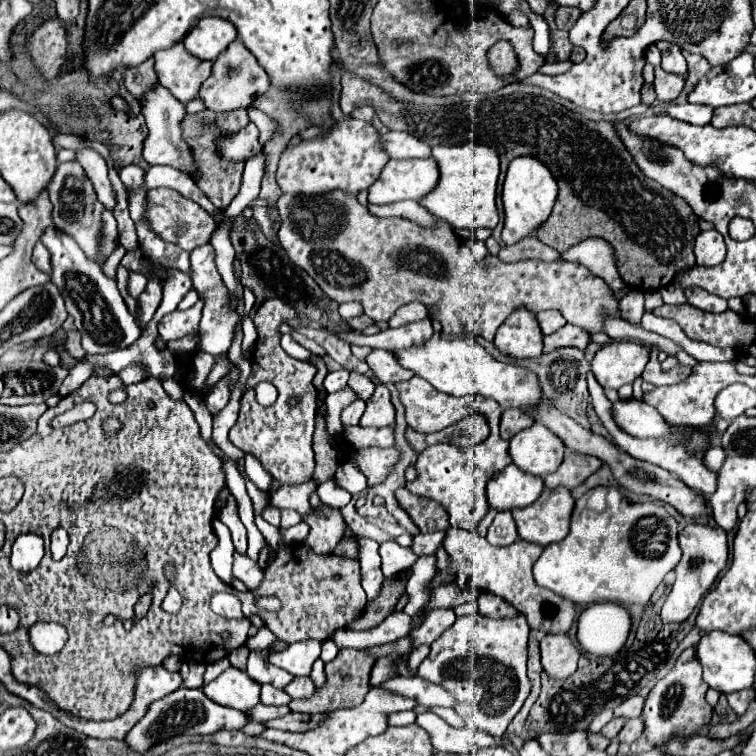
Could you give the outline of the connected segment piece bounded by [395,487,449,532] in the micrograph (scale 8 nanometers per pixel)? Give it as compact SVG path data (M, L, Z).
M404 487L395 492L395 498L401 504L401 508L409 512L411 520L417 524L417 528L421 532L437 532L437 530L447 530L449 528L447 512L435 500L419 498Z

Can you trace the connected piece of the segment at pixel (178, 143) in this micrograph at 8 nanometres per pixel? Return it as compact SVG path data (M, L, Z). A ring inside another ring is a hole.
M159 86L155 88L153 92L149 92L145 96L145 102L143 102L143 116L147 120L147 126L149 126L149 136L147 136L147 144L143 148L143 158L155 166L155 164L163 164L163 166L173 166L181 172L187 172L195 178L195 166L193 166L193 156L191 156L191 150L189 146L183 142L181 138L181 118L185 116L185 106L175 100L171 96L171 92L167 92L167 88Z

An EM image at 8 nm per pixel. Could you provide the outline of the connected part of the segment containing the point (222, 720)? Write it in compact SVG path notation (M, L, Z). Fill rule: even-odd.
M179 688L175 690L173 694L157 700L151 704L149 712L145 714L145 718L141 718L133 730L127 734L125 742L139 750L139 752L145 752L149 746L153 746L155 742L159 740L165 740L169 736L175 736L175 734L211 734L211 732L217 732L221 728L227 728L227 730L239 730L243 726L247 726L251 722L249 714L247 712L239 712L239 710L233 710L233 708L223 708L219 704L215 704L213 700L209 700L199 688L191 690L191 688Z

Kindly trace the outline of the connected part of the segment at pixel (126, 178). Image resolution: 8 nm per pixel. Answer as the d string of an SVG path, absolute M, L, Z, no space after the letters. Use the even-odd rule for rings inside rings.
M133 164L123 166L123 168L119 170L119 178L123 180L125 186L137 188L137 186L143 184L143 168L141 168L141 166L133 166Z

